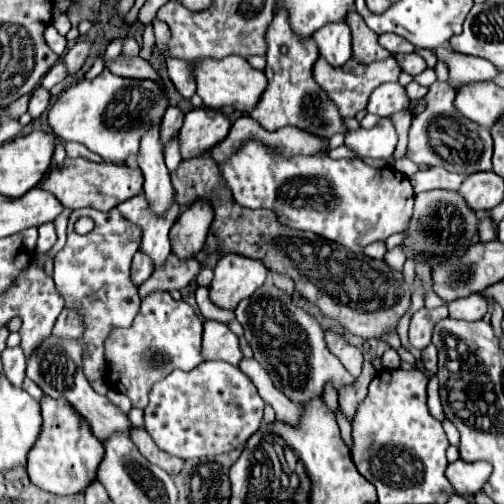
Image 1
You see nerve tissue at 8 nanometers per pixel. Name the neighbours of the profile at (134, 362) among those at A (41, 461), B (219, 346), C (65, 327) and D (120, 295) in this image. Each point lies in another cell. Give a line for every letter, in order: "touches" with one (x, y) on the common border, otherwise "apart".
A: apart
B: touches (201, 342)
C: apart
D: touches (111, 331)

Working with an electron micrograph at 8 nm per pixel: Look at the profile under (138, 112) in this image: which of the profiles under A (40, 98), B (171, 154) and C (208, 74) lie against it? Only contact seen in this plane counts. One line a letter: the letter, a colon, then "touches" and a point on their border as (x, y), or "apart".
A: touches (47, 107)
B: apart
C: apart

